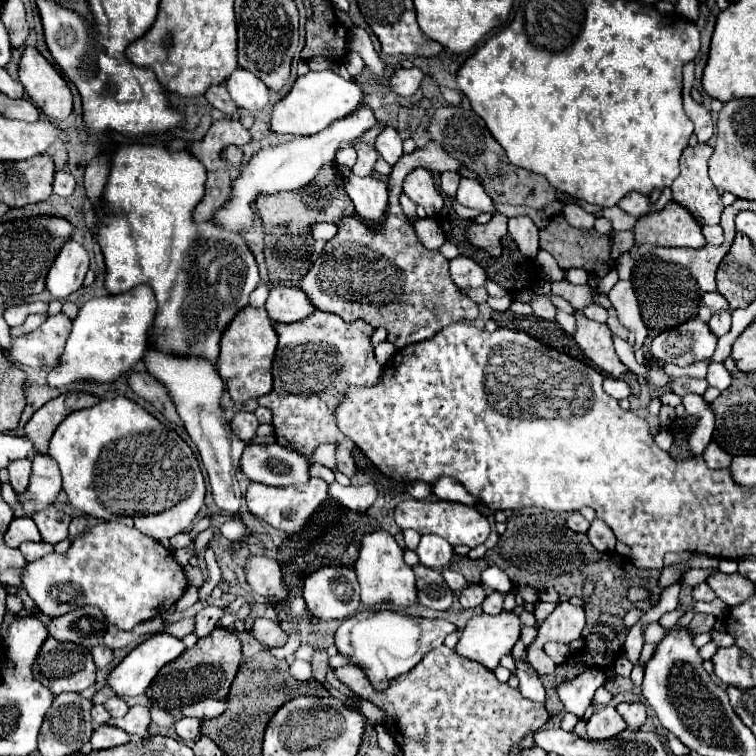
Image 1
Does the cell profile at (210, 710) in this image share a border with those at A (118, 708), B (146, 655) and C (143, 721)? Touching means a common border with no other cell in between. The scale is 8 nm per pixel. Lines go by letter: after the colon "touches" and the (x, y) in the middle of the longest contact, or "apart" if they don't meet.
A: apart
B: apart
C: apart

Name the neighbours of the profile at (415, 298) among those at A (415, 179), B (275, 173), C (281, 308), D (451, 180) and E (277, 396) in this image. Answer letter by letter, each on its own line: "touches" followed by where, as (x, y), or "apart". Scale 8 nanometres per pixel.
A: touches (411, 171)
B: apart
C: touches (307, 297)
D: touches (449, 170)
E: touches (332, 313)

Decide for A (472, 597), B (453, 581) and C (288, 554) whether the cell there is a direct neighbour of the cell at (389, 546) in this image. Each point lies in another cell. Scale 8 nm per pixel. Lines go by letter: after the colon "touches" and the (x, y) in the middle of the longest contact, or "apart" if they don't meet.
A: apart
B: apart
C: touches (360, 544)

